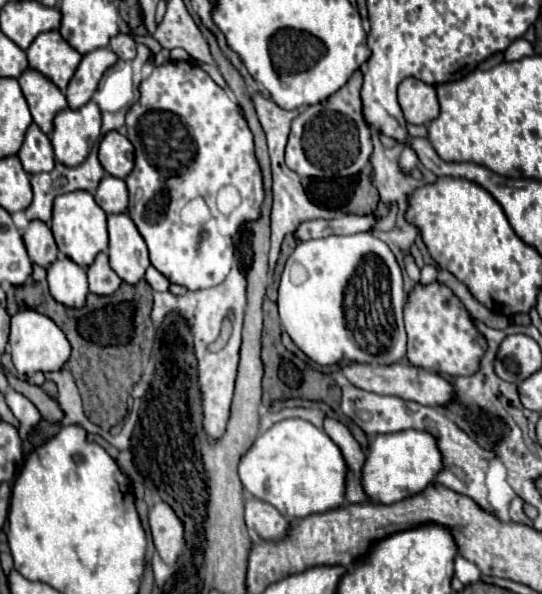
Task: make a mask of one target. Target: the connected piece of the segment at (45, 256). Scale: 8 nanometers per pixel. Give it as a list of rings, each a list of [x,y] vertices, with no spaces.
[[[39,219],[29,221],[29,225],[23,233],[23,241],[25,241],[27,253],[33,263],[37,263],[41,267],[49,267],[55,261],[57,245],[55,245],[53,233],[47,223],[43,223]]]

